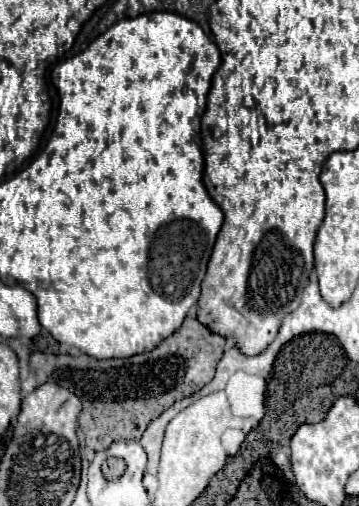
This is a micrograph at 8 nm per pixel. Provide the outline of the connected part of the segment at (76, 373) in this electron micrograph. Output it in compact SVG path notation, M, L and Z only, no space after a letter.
M192 307L188 311L182 327L148 353L140 353L140 355L132 355L132 357L124 357L124 359L120 357L120 359L104 359L102 361L102 359L88 357L88 355L72 357L72 355L46 355L46 353L36 351L30 357L30 367L36 373L38 383L54 381L80 397L84 411L80 413L78 421L80 421L82 431L86 433L86 445L92 451L102 451L102 449L108 449L114 441L138 439L144 433L144 429L148 427L148 423L152 419L156 419L164 409L168 409L174 401L184 399L184 397L192 395L194 391L202 389L214 377L216 363L224 351L224 343L226 343L224 337L210 333L196 321L194 307Z

